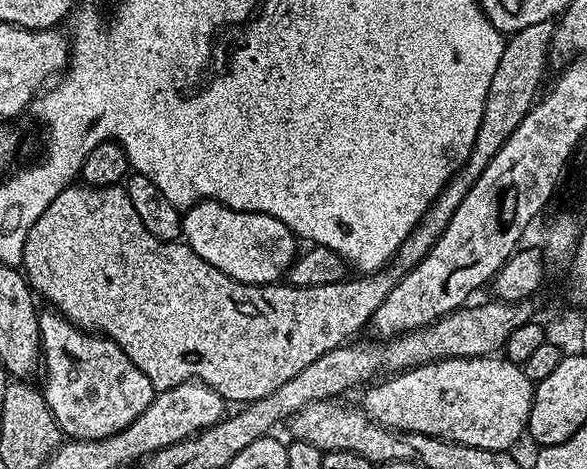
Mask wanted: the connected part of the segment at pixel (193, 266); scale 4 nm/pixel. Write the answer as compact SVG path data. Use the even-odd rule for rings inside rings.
M552 20L534 22L534 26L526 26L507 37L502 50L502 59L498 61L498 70L494 70L494 79L490 82L490 94L486 94L486 106L482 110L482 122L478 126L478 138L474 138L470 158L462 165L460 171L448 181L448 185L436 195L434 202L428 207L424 217L421 218L420 225L408 235L406 242L402 242L402 246L392 257L392 261L388 263L387 268L382 268L380 271L371 274L359 275L356 278L358 280L346 278L342 282L334 282L330 286L295 288L293 284L287 282L243 284L226 274L222 274L222 270L210 266L210 262L198 258L198 254L194 254L194 250L187 242L154 238L154 234L150 234L150 230L146 230L146 226L142 226L142 218L138 218L134 205L131 204L127 191L123 187L89 188L83 182L76 182L73 183L71 188L62 190L62 194L58 194L58 198L54 198L54 202L50 202L50 206L46 206L46 211L38 217L38 222L34 222L34 226L30 226L30 234L26 234L26 250L24 251L22 271L27 279L28 286L41 301L43 301L42 299L49 300L52 303L49 305L68 319L71 324L75 324L77 328L82 328L84 331L93 334L107 336L109 340L113 340L127 354L130 362L134 362L134 366L138 366L138 370L142 370L142 374L146 374L146 378L150 378L150 382L157 392L165 392L174 386L185 384L187 380L195 380L213 388L226 402L232 402L232 400L251 402L258 398L266 398L266 394L274 394L274 390L278 390L278 386L282 386L282 382L290 382L290 378L294 378L294 374L306 370L306 366L310 366L310 362L314 362L314 358L349 343L355 337L352 335L359 328L364 326L366 328L371 321L372 315L378 310L378 306L382 306L382 302L386 302L390 290L394 290L394 286L398 286L398 282L403 276L436 245L436 239L446 230L450 218L454 218L454 210L458 210L462 198L466 198L466 194L472 189L474 182L482 174L482 170L486 170L490 158L494 158L494 154L498 154L498 150L502 150L506 138L510 138L510 134L514 134L514 130L518 130L518 122L522 122L522 118L526 118L526 114L532 109L533 104L541 95L542 85L545 83L544 71L548 68L548 60L550 61L555 29L555 23Z

